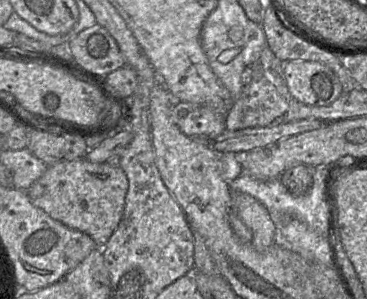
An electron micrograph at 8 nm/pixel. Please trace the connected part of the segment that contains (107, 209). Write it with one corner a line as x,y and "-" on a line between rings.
81,158
48,166
46,172
26,192
34,206
66,227
89,235
97,247
103,248
122,219
128,185
128,178
120,166
112,167
107,162
92,163

